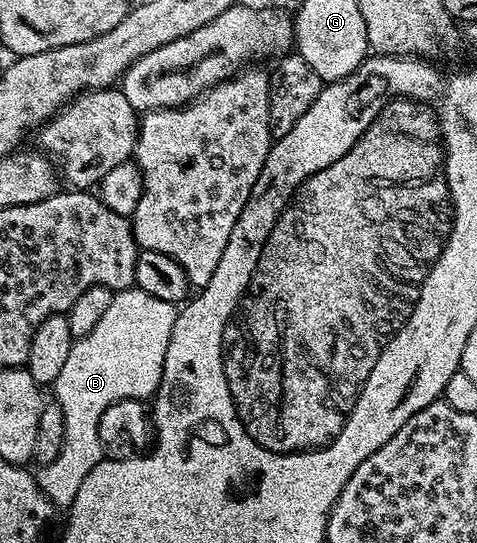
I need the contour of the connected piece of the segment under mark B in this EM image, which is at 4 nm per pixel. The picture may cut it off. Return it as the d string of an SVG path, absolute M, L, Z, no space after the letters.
M135 286L125 288L113 295L110 307L94 330L73 339L70 354L54 385L54 400L62 406L66 438L62 438L60 456L54 462L39 465L34 472L36 485L57 509L71 508L86 474L105 459L104 447L98 438L102 410L119 400L144 402L155 397L177 311L177 305L162 302L162 298L146 294L146 290Z

